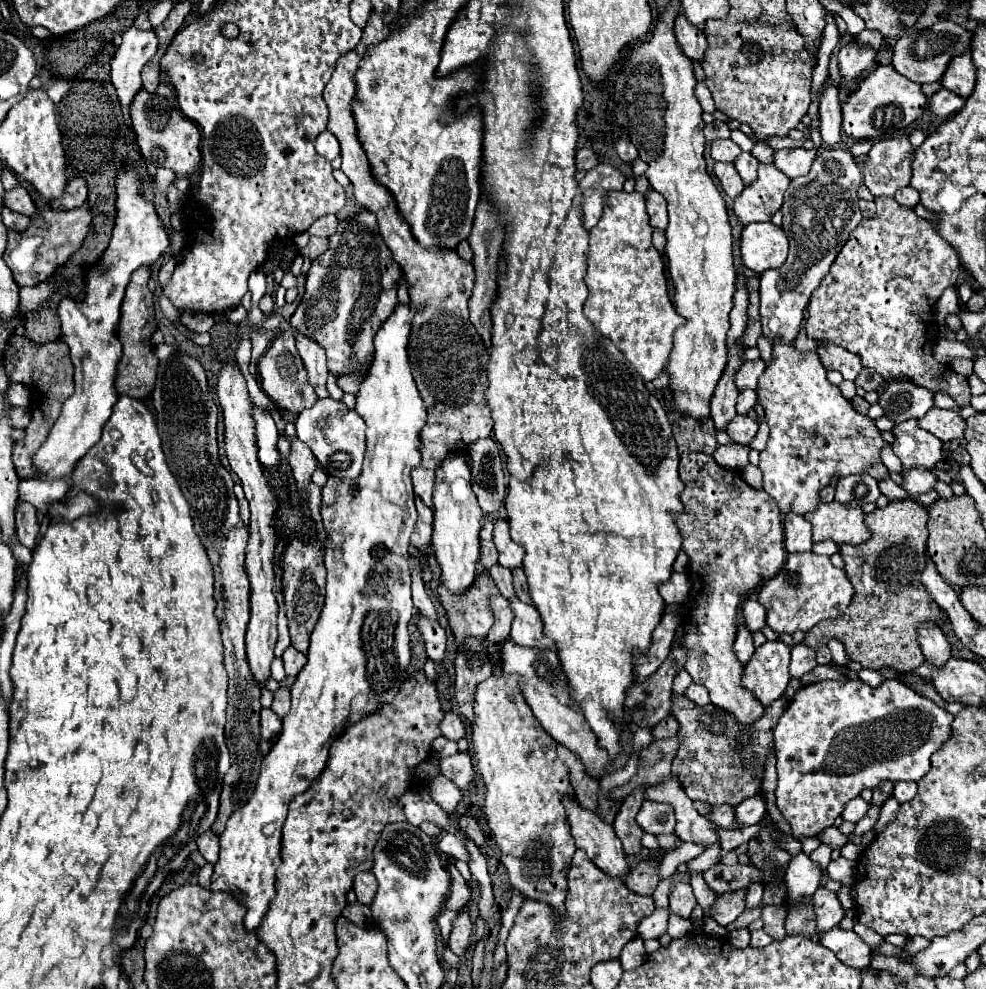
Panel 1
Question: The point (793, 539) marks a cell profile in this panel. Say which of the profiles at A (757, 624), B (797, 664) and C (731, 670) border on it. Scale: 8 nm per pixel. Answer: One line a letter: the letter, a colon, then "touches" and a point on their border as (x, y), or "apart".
A: apart
B: apart
C: touches (783, 535)

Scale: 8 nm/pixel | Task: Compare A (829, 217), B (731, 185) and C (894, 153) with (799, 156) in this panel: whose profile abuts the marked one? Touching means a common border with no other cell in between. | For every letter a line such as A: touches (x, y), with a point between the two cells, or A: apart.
A: touches (809, 170)
B: apart
C: apart

